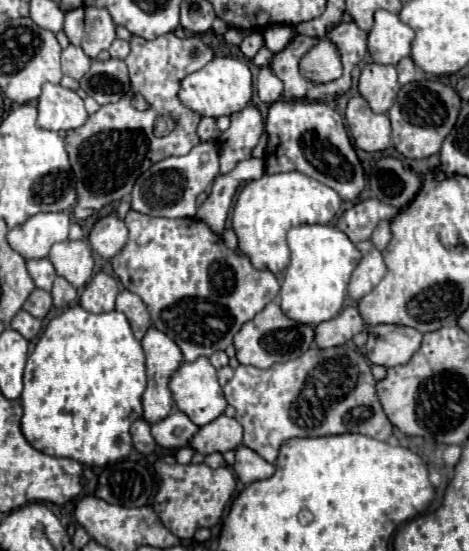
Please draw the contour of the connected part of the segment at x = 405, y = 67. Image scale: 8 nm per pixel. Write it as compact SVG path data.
M404 58L404 62L400 62L396 66L396 70L398 70L398 82L400 84L408 84L416 78L416 66L414 66L412 58Z

